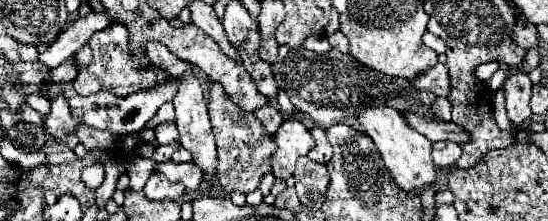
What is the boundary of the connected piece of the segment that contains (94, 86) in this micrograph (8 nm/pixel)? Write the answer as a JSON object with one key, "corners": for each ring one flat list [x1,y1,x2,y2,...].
{"corners":[[111,24,111,28,95,32,95,36,91,36,91,40,89,40,89,48,93,52,91,64,81,68,77,78,71,82,79,96,89,96,89,94,97,94,97,92,127,96,131,92,143,92,143,90,151,90,155,86,153,70,143,70,143,68,133,66,131,52,129,52,129,30,123,24]]}

